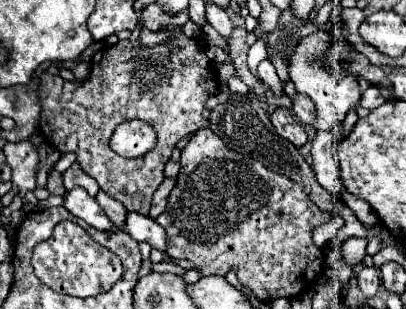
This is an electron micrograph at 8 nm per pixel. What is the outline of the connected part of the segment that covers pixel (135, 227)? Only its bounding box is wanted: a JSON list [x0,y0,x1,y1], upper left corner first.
[126,212,168,252]

